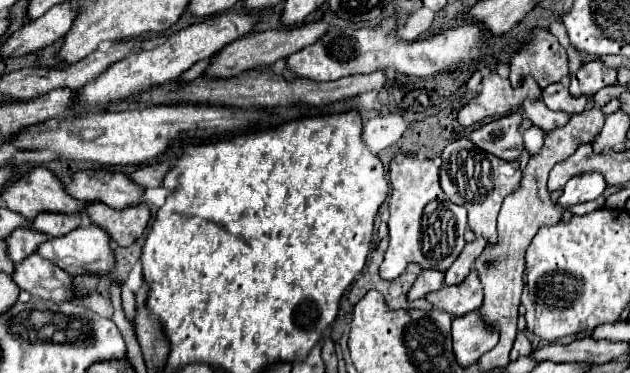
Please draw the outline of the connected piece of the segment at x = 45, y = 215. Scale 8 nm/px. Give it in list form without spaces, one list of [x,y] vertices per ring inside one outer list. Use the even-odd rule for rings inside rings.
[[[42,212],[42,216],[36,216],[32,222],[32,228],[38,232],[44,232],[48,236],[64,236],[78,228],[82,218],[78,214],[60,214],[60,212]]]

